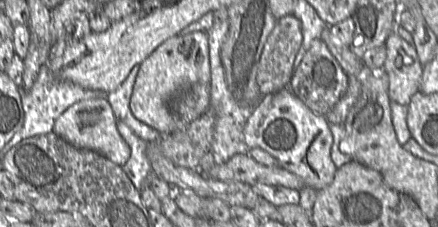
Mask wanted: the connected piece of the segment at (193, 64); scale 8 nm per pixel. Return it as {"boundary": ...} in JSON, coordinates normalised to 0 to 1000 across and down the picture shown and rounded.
{"boundary":[[[445,137],[425,154],[400,154],[370,189],[317,286],[301,419],[297,485],[306,515],[384,595],[404,573],[384,445],[400,414],[447,370],[475,370],[482,352],[477,256],[477,159],[473,141]]]}

